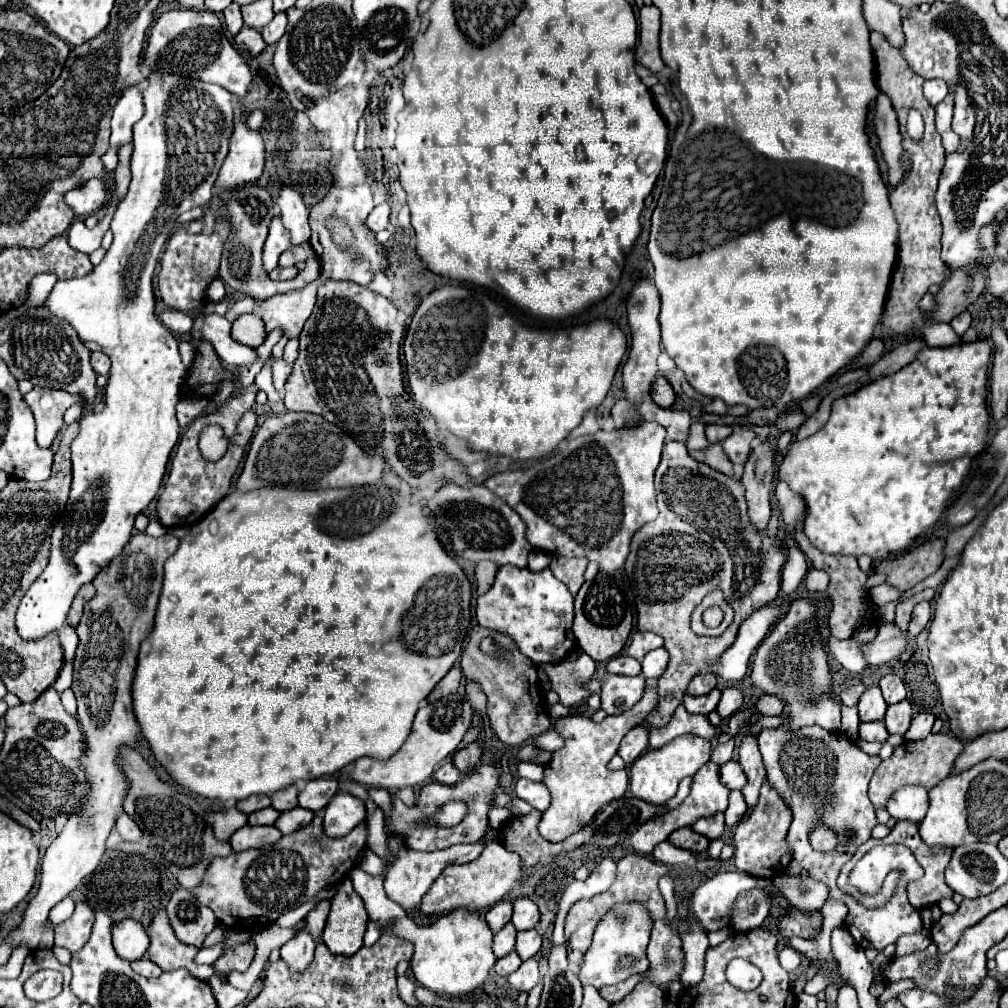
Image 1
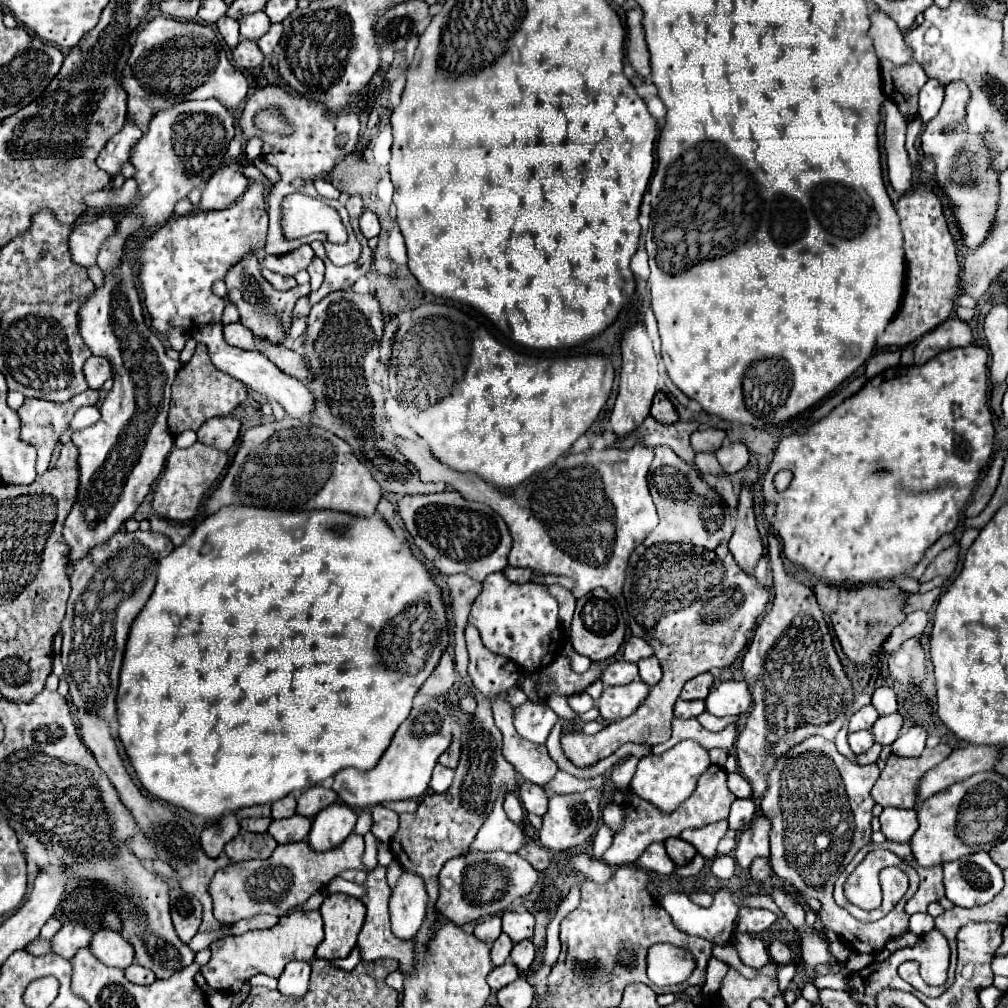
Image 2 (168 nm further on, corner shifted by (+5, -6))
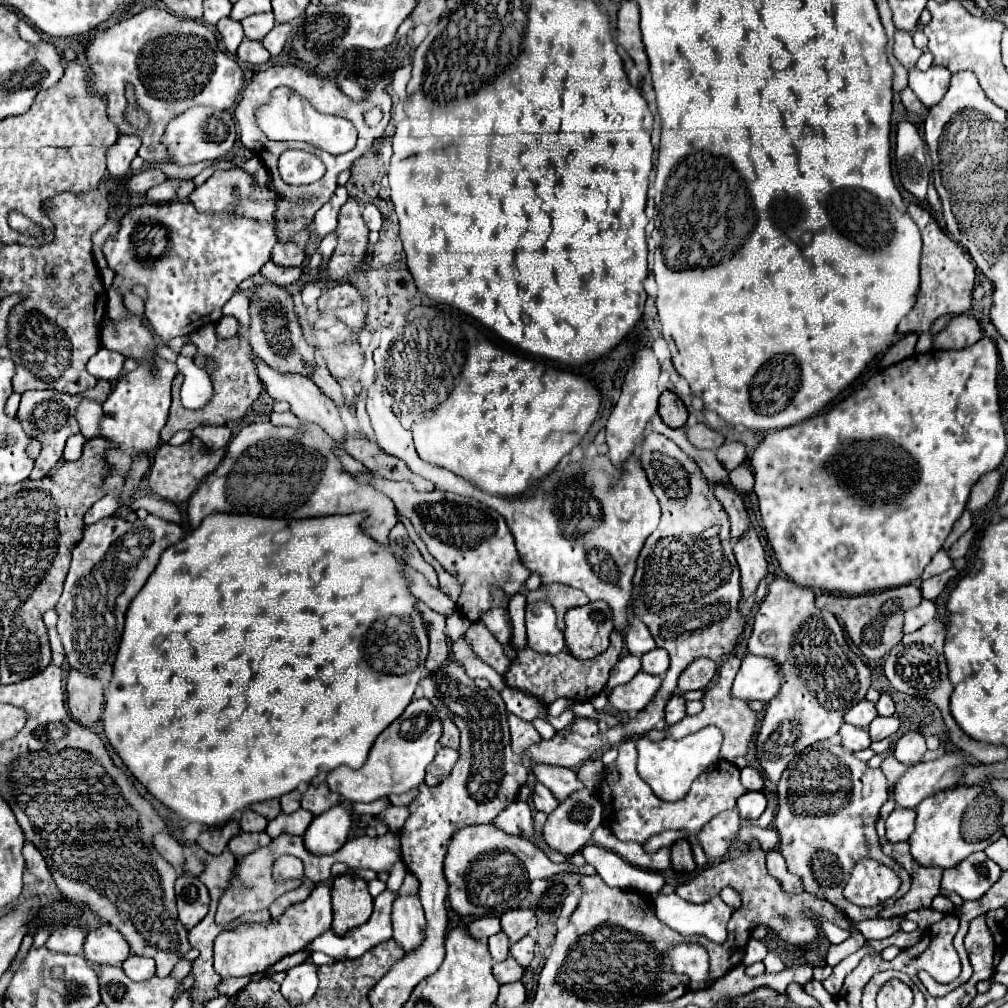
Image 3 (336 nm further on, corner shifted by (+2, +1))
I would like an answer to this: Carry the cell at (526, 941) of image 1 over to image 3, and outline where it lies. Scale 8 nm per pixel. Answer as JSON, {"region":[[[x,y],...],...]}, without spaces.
{"region":[[[525,936],[525,938],[521,938],[519,942],[515,942],[515,944],[511,946],[511,956],[513,956],[523,968],[527,968],[529,962],[533,960],[533,946],[535,946],[533,938],[531,938],[531,936]]]}

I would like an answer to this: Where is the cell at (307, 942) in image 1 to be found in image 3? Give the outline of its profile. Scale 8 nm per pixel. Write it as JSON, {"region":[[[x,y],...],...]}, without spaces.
{"region":[[[303,962],[287,970],[285,980],[281,982],[281,994],[293,1004],[303,1004],[313,998],[317,984],[317,966],[313,962]]]}

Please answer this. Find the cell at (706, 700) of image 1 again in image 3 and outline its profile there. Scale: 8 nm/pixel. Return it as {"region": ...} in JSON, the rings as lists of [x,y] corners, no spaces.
{"region":[[[673,696],[673,698],[667,702],[667,708],[665,708],[667,724],[679,722],[683,716],[685,716],[685,698],[683,698],[683,696]]]}

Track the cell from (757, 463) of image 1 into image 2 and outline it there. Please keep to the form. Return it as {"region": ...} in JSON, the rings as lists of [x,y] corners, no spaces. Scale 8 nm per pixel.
{"region":[[[744,485],[740,491],[736,529],[728,547],[738,567],[744,569],[746,573],[754,573],[754,567],[764,553],[764,547],[762,547],[760,533],[756,529],[756,519],[754,519],[754,509],[752,509],[752,489],[748,485]]]}

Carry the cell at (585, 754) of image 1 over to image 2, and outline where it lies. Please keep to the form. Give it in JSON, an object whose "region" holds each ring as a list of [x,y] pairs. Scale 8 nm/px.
{"region":[[[592,789],[586,793],[574,793],[574,795],[550,797],[550,807],[544,815],[544,823],[538,833],[542,847],[552,849],[552,851],[566,851],[590,839],[600,827],[600,797],[602,797],[600,789]]]}

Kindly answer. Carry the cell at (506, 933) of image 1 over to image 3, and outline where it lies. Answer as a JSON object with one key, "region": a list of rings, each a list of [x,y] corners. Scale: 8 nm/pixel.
{"region":[[[497,932],[493,938],[489,938],[489,952],[497,962],[501,962],[509,956],[509,948],[511,948],[509,936],[505,936],[503,932]]]}

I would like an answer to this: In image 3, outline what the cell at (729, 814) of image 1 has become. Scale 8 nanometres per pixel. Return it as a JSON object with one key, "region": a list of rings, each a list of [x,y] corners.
{"region":[[[745,792],[737,800],[737,810],[743,820],[757,820],[765,808],[767,808],[767,798],[763,796],[763,792]]]}

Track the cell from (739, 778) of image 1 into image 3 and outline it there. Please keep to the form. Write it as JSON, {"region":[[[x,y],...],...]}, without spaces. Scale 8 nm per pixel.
{"region":[[[745,766],[741,770],[741,784],[745,786],[745,790],[761,790],[763,788],[763,778],[755,768]]]}

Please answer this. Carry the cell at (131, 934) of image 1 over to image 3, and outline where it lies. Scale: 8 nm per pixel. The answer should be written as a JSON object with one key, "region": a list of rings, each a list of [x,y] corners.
{"region":[[[103,924],[91,930],[85,938],[85,958],[99,966],[99,964],[113,964],[119,966],[131,956],[131,946],[125,942],[121,932],[111,924]]]}

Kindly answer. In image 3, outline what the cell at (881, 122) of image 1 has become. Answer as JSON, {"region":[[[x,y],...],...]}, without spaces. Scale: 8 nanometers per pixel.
{"region":[[[901,120],[897,124],[897,148],[895,148],[895,166],[901,184],[917,198],[927,198],[927,188],[930,178],[930,168],[927,164],[925,143],[919,138],[917,128]]]}

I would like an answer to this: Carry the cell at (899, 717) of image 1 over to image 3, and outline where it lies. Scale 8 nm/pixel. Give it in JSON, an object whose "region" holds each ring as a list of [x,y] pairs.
{"region":[[[893,714],[893,716],[877,716],[871,726],[869,726],[869,734],[871,734],[871,740],[883,740],[891,734],[895,734],[899,730],[899,718]]]}

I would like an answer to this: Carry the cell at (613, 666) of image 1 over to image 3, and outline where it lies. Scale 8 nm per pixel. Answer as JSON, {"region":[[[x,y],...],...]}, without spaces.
{"region":[[[627,654],[623,656],[611,670],[611,676],[609,676],[609,682],[607,682],[607,688],[615,688],[619,684],[625,684],[629,682],[637,672],[641,670],[641,660],[633,654]]]}

